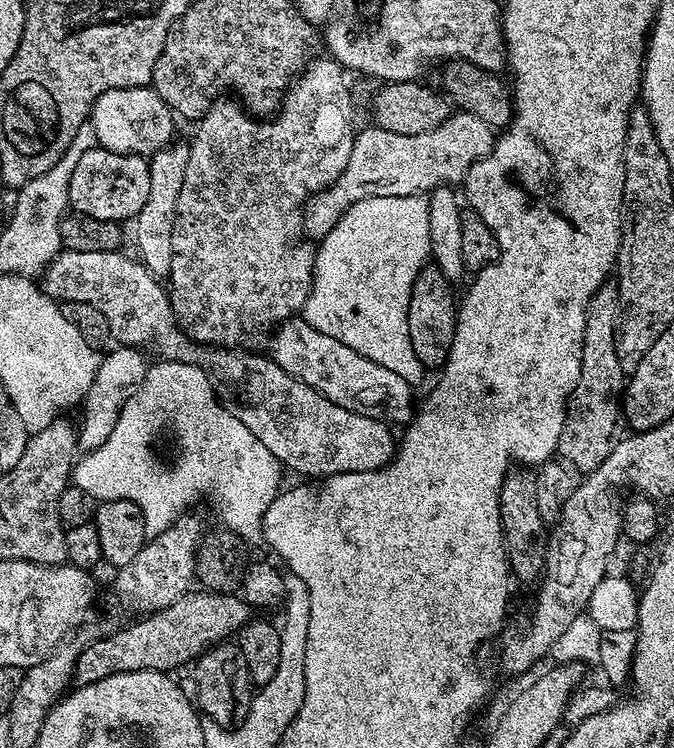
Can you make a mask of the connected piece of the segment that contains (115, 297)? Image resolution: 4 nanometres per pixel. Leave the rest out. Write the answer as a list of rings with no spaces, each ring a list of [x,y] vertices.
[[[61,251],[59,256],[52,259],[52,263],[42,273],[42,287],[44,293],[56,302],[86,302],[94,306],[94,310],[102,313],[108,323],[109,337],[117,345],[125,348],[143,349],[144,344],[152,344],[155,354],[162,360],[175,360],[181,364],[193,364],[204,371],[209,384],[212,385],[216,399],[274,458],[279,460],[285,469],[293,468],[301,472],[304,478],[319,478],[333,476],[339,472],[376,472],[384,468],[394,458],[398,444],[392,440],[393,429],[383,420],[366,418],[362,414],[354,414],[350,410],[342,410],[342,406],[334,406],[330,398],[318,394],[306,382],[297,376],[286,374],[282,366],[278,366],[271,355],[258,356],[248,350],[233,350],[231,348],[217,348],[207,344],[197,344],[182,331],[176,322],[176,315],[172,312],[172,302],[159,279],[149,272],[139,259],[124,256],[118,252],[70,252]]]

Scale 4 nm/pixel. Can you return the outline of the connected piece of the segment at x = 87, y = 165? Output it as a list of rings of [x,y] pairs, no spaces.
[[[102,147],[91,148],[82,154],[68,183],[68,206],[73,213],[117,222],[135,221],[136,215],[146,206],[150,194],[148,160],[134,154],[118,154]]]

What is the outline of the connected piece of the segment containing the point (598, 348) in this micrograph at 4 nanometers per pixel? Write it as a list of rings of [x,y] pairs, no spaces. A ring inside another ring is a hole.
[[[615,279],[604,280],[600,288],[590,298],[586,306],[586,330],[582,334],[582,374],[578,378],[578,386],[568,398],[568,407],[564,414],[564,425],[560,435],[558,456],[565,464],[576,467],[580,474],[593,472],[606,458],[610,458],[610,450],[618,446],[618,442],[626,435],[624,422],[624,406],[622,397],[626,391],[626,373],[618,362],[616,349],[616,321],[620,318],[620,295]]]

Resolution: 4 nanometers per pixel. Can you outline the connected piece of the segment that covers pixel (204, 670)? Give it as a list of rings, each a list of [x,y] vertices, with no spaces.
[[[221,642],[213,644],[194,661],[192,670],[192,680],[196,683],[194,703],[197,709],[207,719],[218,722],[218,726],[227,729],[238,727],[248,717],[254,695],[253,685],[248,678],[246,658],[242,658],[239,643]]]

